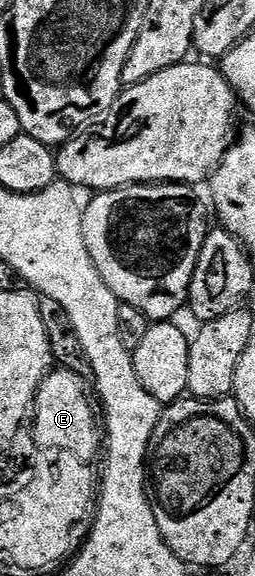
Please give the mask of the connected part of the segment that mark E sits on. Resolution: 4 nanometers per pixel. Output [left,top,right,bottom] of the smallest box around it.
[33,367,103,464]

